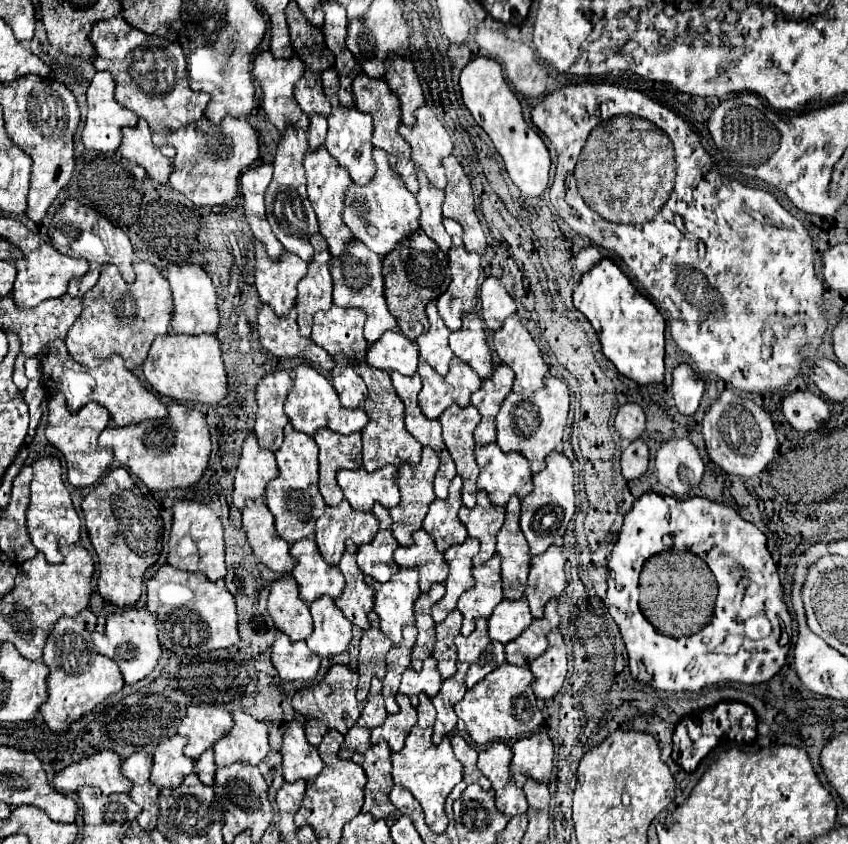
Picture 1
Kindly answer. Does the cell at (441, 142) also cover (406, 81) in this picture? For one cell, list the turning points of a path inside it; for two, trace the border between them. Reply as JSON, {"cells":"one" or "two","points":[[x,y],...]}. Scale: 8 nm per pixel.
{"cells":"two","points":[[402,123],[405,126],[415,126],[416,111],[423,105]]}

